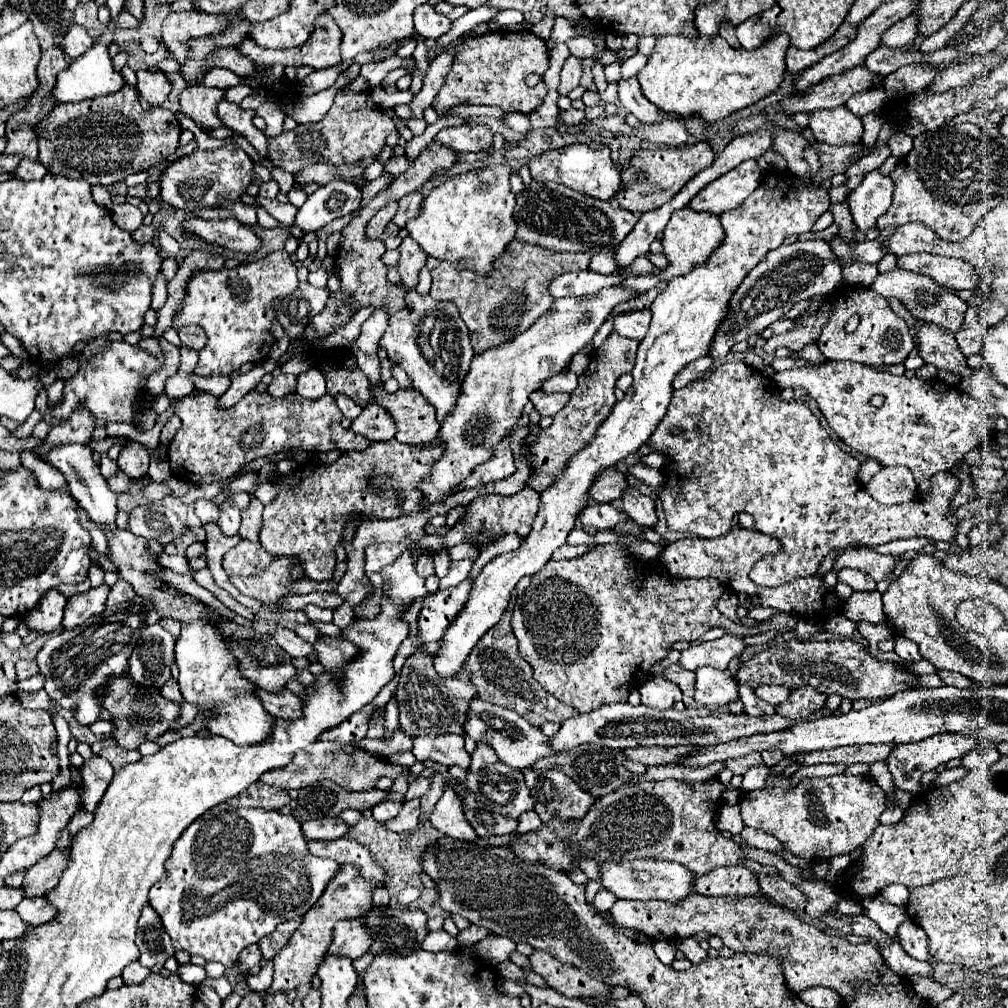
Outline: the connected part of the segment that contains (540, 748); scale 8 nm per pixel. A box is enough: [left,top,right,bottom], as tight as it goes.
[465,698,555,770]

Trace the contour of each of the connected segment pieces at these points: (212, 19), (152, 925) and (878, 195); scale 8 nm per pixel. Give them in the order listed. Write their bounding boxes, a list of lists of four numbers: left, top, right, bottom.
[[163,12,227,64],[137,904,175,968],[847,170,893,232]]

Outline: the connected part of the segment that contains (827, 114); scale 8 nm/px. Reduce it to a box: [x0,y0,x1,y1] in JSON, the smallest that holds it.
[809,106,863,146]

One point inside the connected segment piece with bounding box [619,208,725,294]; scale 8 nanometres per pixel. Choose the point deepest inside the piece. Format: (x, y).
(690, 236)

